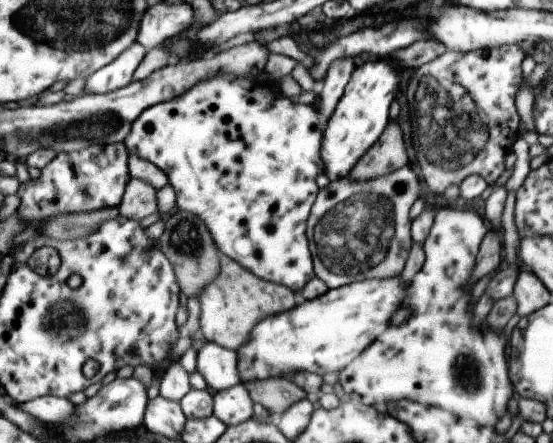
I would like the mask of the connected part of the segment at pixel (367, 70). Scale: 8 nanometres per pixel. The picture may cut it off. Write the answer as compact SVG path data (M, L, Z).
M376 58L367 64L365 61L358 63L336 111L324 121L326 130L322 140L322 159L324 173L332 181L351 175L355 165L382 138L390 124L389 108L399 89L399 78L391 66L391 60Z

